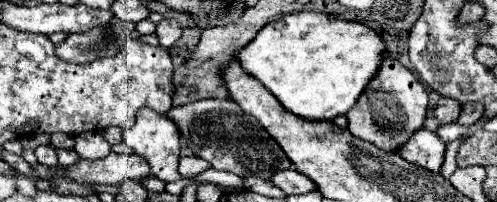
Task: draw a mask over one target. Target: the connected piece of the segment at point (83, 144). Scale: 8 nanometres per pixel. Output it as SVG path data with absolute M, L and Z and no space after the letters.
M84 132L84 134L78 134L74 140L76 140L74 150L82 158L96 160L110 154L110 144L98 132Z

